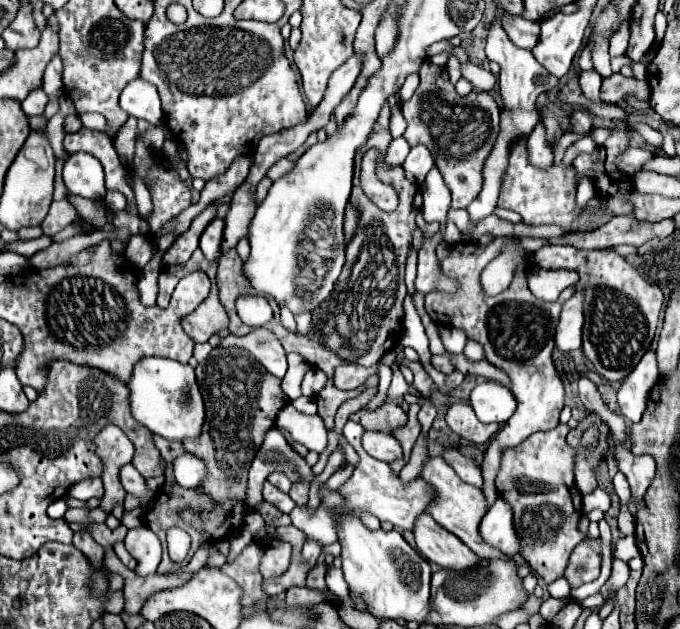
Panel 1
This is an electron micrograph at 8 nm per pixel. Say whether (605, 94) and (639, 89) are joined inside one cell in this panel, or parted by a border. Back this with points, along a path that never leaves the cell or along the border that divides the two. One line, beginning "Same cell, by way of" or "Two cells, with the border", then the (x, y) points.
Same cell, by way of (622, 90)

